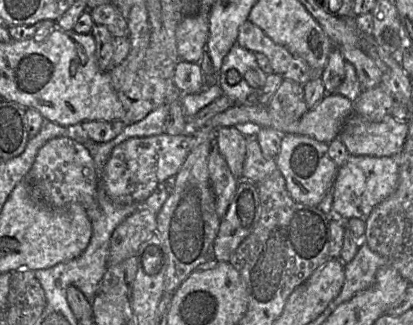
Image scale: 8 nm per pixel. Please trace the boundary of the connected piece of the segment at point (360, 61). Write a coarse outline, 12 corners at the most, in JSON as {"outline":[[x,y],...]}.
{"outline":[[336,46],[356,70],[362,91],[381,86],[381,73],[359,47]]}

